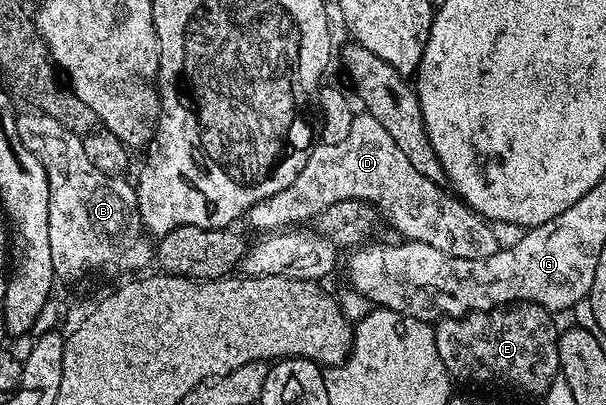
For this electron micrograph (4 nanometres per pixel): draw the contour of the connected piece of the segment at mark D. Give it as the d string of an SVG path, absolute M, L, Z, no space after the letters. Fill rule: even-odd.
M361 112L354 117L351 132L347 132L346 138L339 140L339 144L321 142L314 145L309 151L309 159L303 172L299 172L299 176L295 176L295 180L291 180L291 184L283 188L283 192L275 192L275 196L259 200L259 204L249 209L247 222L250 222L255 229L261 230L257 232L280 232L298 224L308 223L305 222L308 218L309 221L316 219L317 215L322 214L327 207L339 200L357 198L360 202L370 202L377 209L378 215L384 221L386 218L401 233L402 239L431 244L431 248L439 248L439 252L447 252L447 256L459 256L463 260L486 258L494 254L499 249L497 234L493 231L496 229L470 206L465 205L460 198L452 193L444 194L441 189L438 183L427 180L423 172L415 172L411 160L403 156L399 144L391 140L387 128L383 128L379 120L375 120L368 112Z

